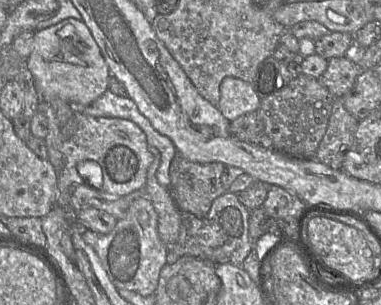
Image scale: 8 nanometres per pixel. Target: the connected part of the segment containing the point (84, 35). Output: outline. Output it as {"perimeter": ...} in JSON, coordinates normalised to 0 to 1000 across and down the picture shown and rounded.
{"perimeter":[[[176,59],[126,92],[92,98],[84,164],[66,200],[66,226],[84,252],[105,334],[160,325],[186,344],[223,348],[286,295],[289,230],[262,157],[215,66]]]}

